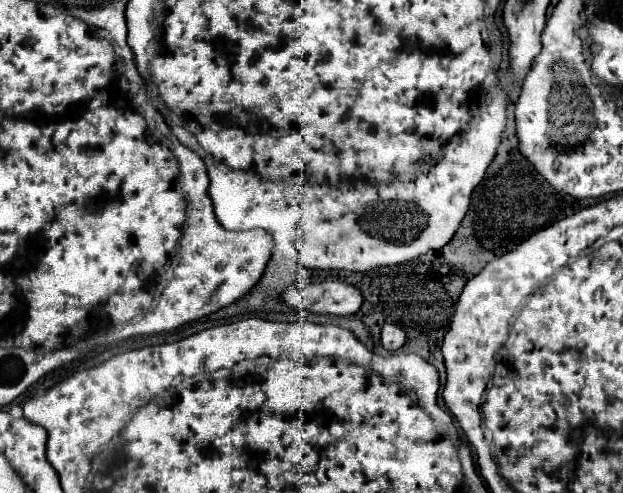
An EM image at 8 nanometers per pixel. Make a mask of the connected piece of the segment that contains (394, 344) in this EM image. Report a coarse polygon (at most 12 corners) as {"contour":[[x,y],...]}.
{"contour":[[385,324],[381,344],[389,352],[397,352],[407,344],[401,326]]}

